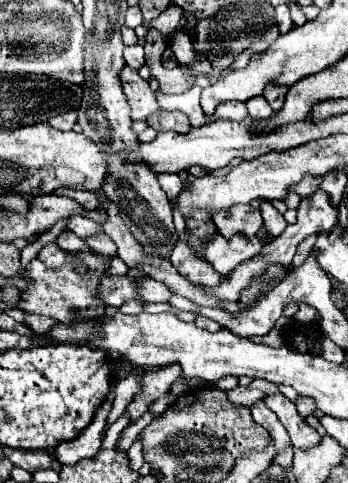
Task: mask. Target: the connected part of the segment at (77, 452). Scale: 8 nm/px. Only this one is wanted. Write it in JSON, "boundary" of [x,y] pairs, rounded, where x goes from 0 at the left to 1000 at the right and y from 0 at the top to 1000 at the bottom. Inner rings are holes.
{"boundary":[[[325,805],[302,830],[302,839],[290,839],[290,847],[273,855],[261,880],[250,888],[239,888],[216,909],[204,913],[181,913],[158,925],[158,946],[175,963],[216,963],[233,950],[256,950],[267,946],[296,913],[296,884],[307,876],[307,855],[319,847],[319,826],[325,826]]]}

